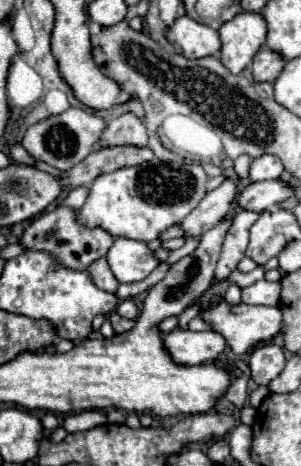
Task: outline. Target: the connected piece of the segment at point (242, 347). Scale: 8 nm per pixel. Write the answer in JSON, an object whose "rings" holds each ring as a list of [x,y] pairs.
{"rings":[[[224,298],[216,306],[204,308],[202,310],[202,320],[214,332],[220,332],[226,338],[232,352],[238,354],[238,356],[246,354],[252,346],[256,346],[260,342],[272,340],[280,332],[280,324],[282,324],[282,316],[280,316],[278,306],[252,306],[252,304],[244,304],[244,302],[228,304]]]}

